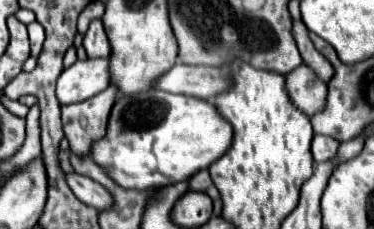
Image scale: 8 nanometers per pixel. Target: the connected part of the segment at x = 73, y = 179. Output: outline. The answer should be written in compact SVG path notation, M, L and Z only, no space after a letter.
M67 174L67 184L87 206L93 206L95 210L107 210L107 206L111 206L111 194L107 194L107 188L99 186L99 182L81 174Z

